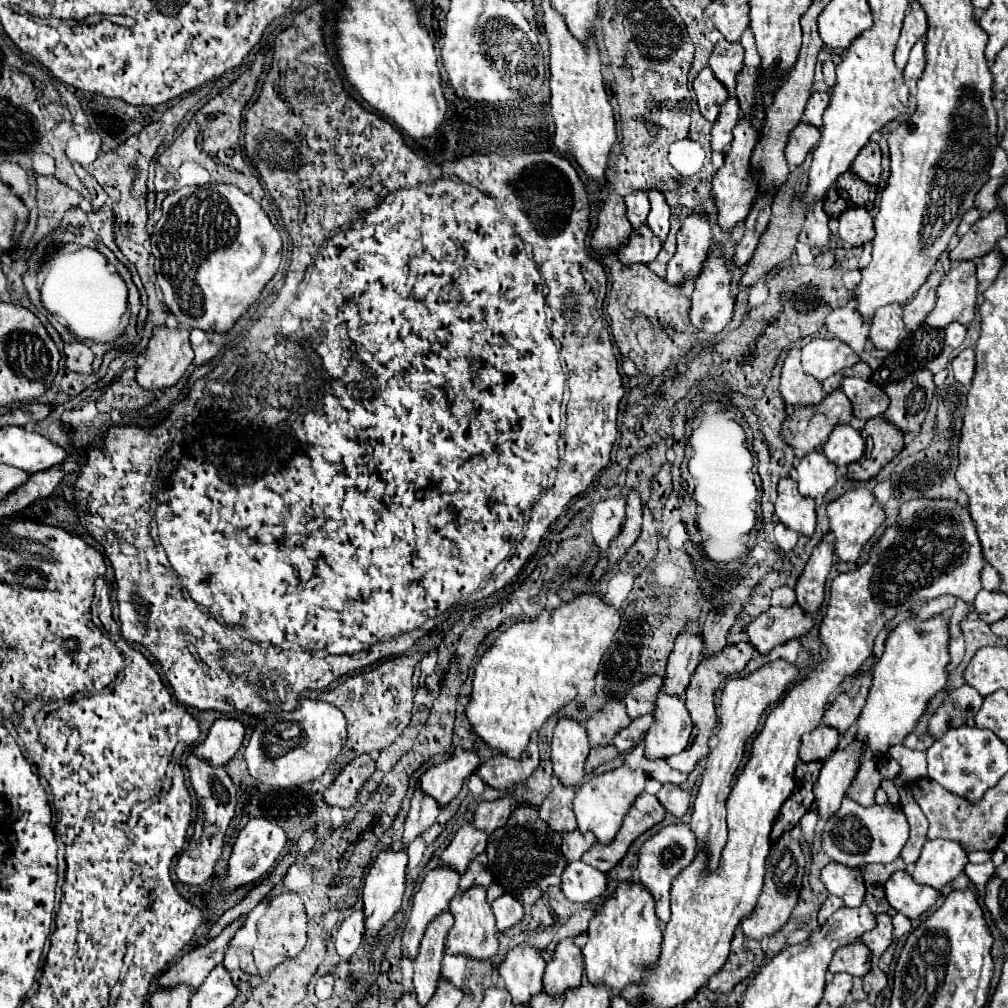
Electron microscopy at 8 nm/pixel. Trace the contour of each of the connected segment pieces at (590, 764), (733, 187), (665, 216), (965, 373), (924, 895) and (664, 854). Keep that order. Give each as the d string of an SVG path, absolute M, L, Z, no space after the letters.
M594 745L594 747L590 749L588 759L586 759L586 773L592 773L596 767L612 761L616 755L618 755L618 751L614 749L614 745L608 745L608 747Z
M748 117L740 119L732 133L734 133L734 139L730 143L730 151L724 157L724 165L718 169L718 173L712 179L712 199L714 199L716 209L718 209L716 223L726 233L730 233L740 221L744 221L744 217L750 213L752 203L756 201L756 195L758 195L758 185L756 185L756 181L754 181L754 177L750 175L750 169L748 169L752 149L758 141L758 133L750 125Z
M650 191L648 197L650 197L652 209L648 213L648 221L646 223L652 229L652 233L664 241L668 231L670 231L670 207L668 207L664 195L658 193L658 191Z
M974 349L960 351L952 361L952 371L954 371L956 381L960 381L962 385L968 385L974 379L974 365L976 365Z
M896 871L884 885L888 903L910 921L920 919L938 899L938 891L912 881L908 871Z
M674 823L668 827L662 827L652 839L648 839L640 849L638 859L638 873L640 873L640 885L650 891L650 895L656 901L656 913L662 925L670 919L670 885L682 869L686 869L696 857L696 837L690 831L686 823Z

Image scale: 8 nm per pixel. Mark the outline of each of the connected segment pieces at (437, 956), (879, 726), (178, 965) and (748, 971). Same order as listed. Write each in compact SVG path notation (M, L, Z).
M442 913L436 917L420 943L420 953L414 959L414 991L418 995L418 1003L426 1007L430 997L434 997L440 981L440 969L446 949L446 933L452 929L454 919L452 913Z
M914 611L888 635L884 653L872 671L872 687L858 719L856 737L866 741L868 751L886 753L890 745L902 743L904 737L914 729L916 721L926 709L928 699L946 685L946 665L950 663L948 643L948 619L934 615L926 621L918 621Z
M244 917L236 919L234 923L224 927L218 937L208 939L206 943L194 947L190 953L180 957L176 963L172 963L160 975L158 985L160 987L174 987L174 985L186 983L186 985L198 989L202 985L202 981L208 977L208 973L224 961L224 951L226 951L230 939L234 937L234 933L242 927L242 923L244 923Z
M738 929L734 933L734 941L732 941L732 949L730 949L730 957L726 961L726 965L722 967L720 973L716 973L714 977L710 977L708 981L708 989L714 993L732 993L732 989L744 981L748 975L752 975L754 965L760 967L764 959L764 953L760 949L758 941L750 941L742 935L742 931Z

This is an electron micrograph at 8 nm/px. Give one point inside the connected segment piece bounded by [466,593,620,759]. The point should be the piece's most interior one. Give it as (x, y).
(528, 674)

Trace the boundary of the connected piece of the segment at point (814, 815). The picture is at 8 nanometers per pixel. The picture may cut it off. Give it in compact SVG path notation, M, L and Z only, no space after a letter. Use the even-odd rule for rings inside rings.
M812 805L812 807L806 811L806 815L800 819L800 825L802 825L804 837L806 837L806 841L808 841L808 843L812 841L812 835L814 835L814 831L816 831L818 821L820 821L820 815L818 815L816 805Z

